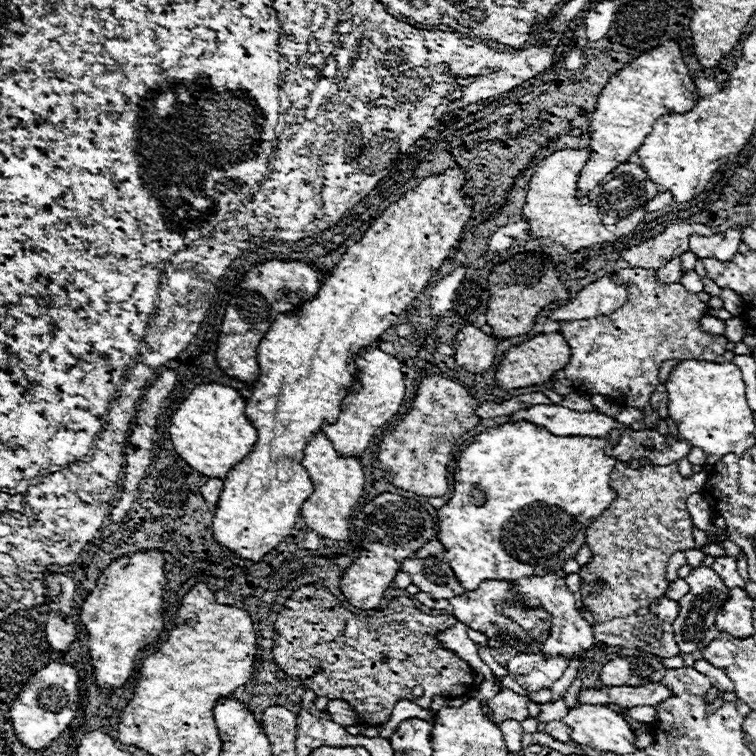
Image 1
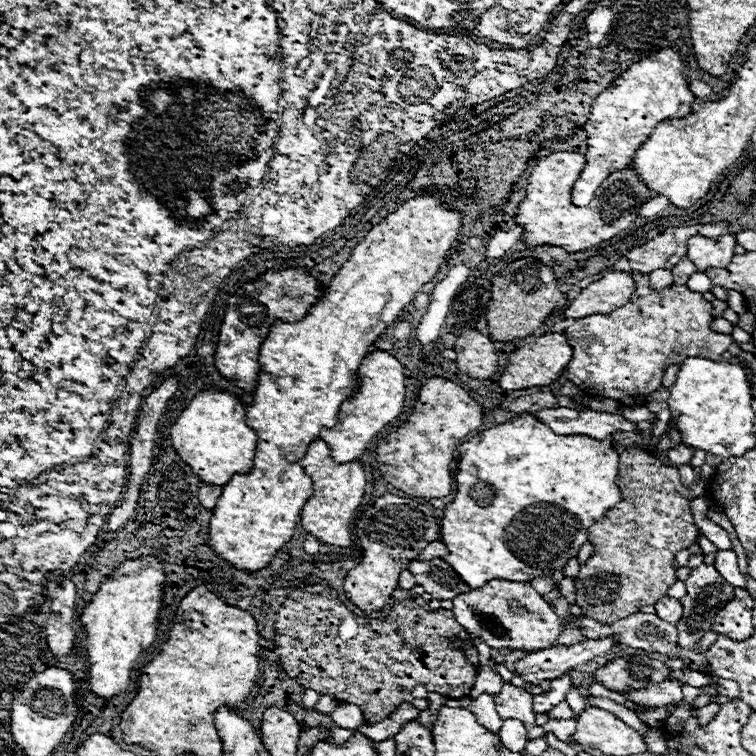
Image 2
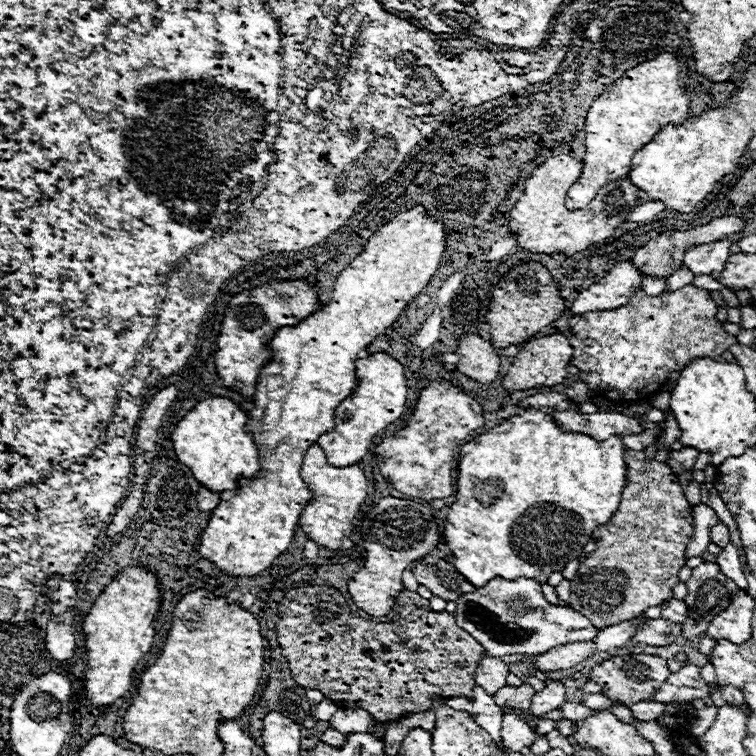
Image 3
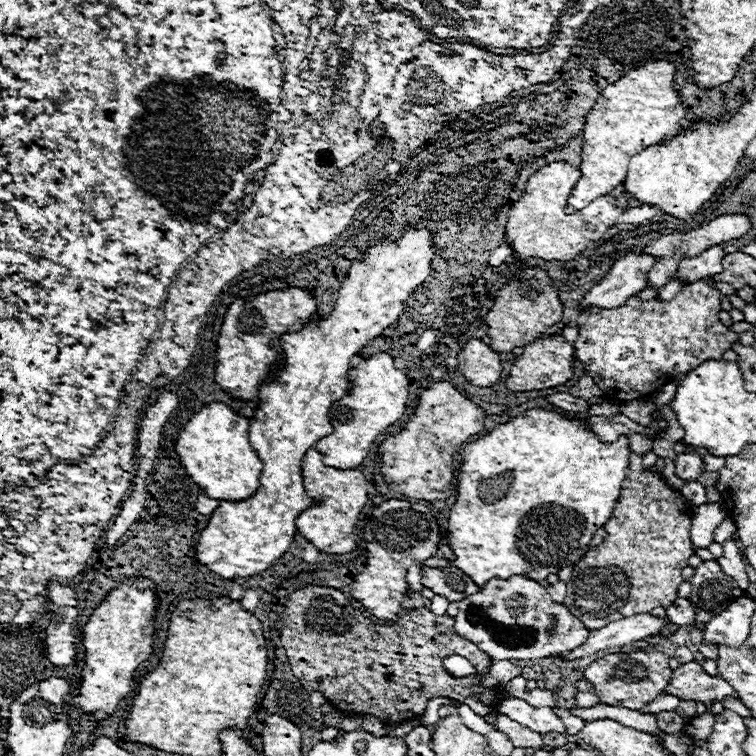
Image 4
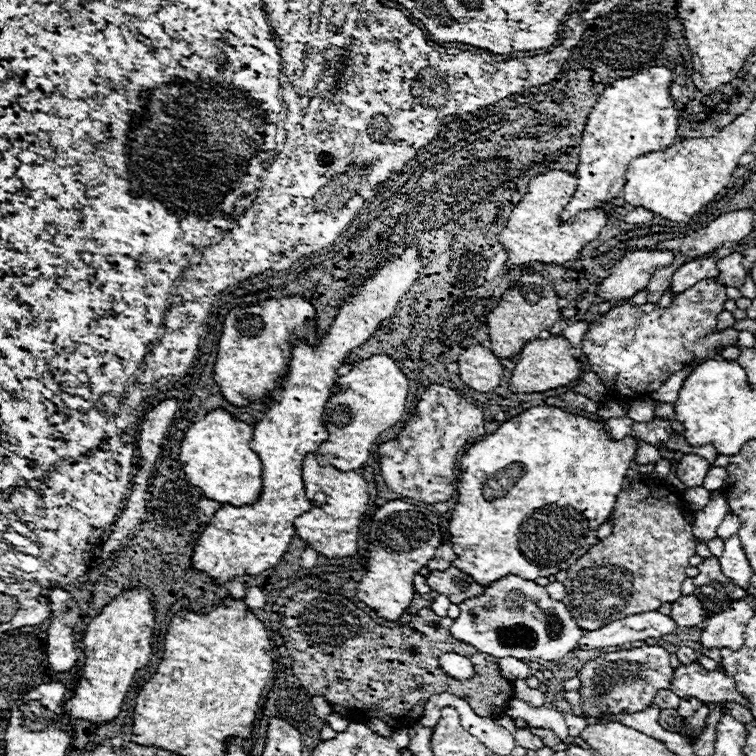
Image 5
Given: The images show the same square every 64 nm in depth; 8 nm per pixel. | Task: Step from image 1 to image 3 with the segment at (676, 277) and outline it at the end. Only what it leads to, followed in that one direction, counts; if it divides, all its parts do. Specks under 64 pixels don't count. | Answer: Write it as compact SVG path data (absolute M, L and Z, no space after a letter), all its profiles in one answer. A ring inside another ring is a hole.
M646 276L644 282L642 282L642 290L648 294L648 296L658 296L664 292L664 286L666 286L666 280L658 280L658 278L652 278L652 276Z

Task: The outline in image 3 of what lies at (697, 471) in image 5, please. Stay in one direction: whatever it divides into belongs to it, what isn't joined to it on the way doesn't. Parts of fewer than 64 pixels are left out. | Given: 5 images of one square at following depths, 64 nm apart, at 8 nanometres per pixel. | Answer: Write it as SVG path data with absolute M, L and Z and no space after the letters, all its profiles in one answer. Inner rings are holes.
M696 448L674 450L674 452L668 456L666 464L668 464L670 468L674 468L676 474L682 474L682 472L694 472L694 462L696 462L698 454L700 454L700 452L698 452Z

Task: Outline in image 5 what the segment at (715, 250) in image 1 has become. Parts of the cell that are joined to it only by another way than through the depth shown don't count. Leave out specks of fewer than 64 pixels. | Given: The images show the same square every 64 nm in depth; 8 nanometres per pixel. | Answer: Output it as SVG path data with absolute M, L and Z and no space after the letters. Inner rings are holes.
M700 258L700 260L686 262L672 274L670 292L678 296L680 292L684 292L686 288L692 288L700 280L712 280L716 276L718 276L718 268L716 268L716 260L712 258Z

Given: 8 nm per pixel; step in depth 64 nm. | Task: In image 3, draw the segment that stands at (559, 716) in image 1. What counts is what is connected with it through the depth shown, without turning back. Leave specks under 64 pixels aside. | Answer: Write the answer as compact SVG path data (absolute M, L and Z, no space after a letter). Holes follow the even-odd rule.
M564 702L562 706L560 706L560 710L564 712L564 716L568 718L568 720L576 720L576 722L582 722L582 720L586 720L588 716L592 716L592 708L586 708L586 706L582 706L582 704L570 704L570 702Z

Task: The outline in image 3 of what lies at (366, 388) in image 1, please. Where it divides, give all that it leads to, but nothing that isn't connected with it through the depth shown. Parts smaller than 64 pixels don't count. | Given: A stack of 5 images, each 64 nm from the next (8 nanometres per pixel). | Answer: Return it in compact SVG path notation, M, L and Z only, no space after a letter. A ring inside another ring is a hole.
M386 352L370 354L368 358L362 358L356 362L356 388L354 392L342 400L342 404L336 408L334 432L322 434L318 438L318 446L326 452L326 460L338 468L358 464L370 444L372 438L384 430L390 422L402 416L406 408L406 376L400 362L396 362Z

